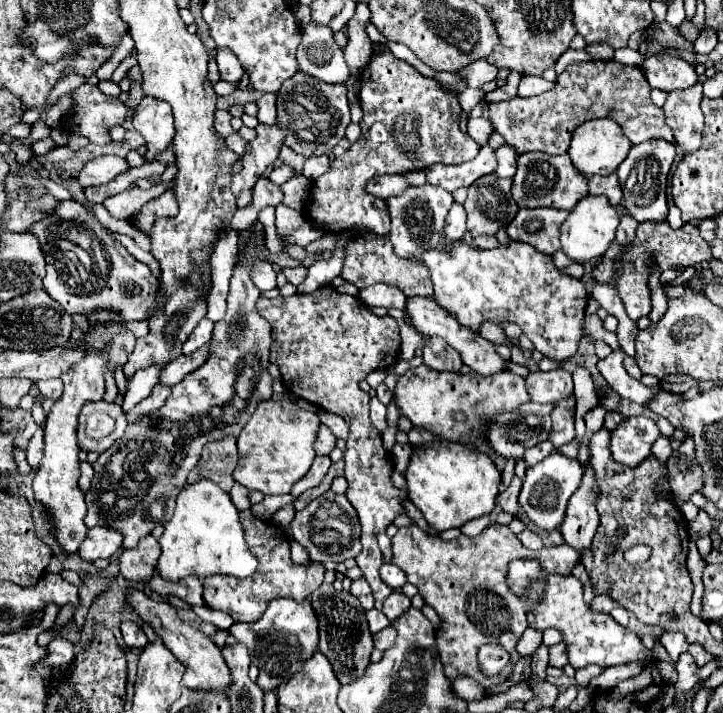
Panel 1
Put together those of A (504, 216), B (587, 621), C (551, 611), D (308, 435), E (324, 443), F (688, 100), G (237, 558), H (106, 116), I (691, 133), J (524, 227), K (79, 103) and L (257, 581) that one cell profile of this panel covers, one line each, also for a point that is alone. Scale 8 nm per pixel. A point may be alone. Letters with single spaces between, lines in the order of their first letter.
A
B C
D
E
F I
G
H K
J
L

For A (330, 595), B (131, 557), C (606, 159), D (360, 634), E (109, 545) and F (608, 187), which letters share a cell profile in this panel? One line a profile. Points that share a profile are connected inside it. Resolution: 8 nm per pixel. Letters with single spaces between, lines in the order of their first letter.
A D
B
C
E
F

